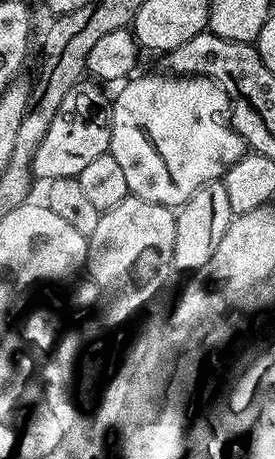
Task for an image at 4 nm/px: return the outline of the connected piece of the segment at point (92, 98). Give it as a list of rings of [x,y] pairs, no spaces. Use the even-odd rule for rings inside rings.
[[[81,81],[70,89],[70,93],[66,93],[62,109],[58,109],[54,120],[50,121],[50,129],[46,131],[42,145],[38,145],[38,153],[34,153],[32,158],[32,174],[37,180],[78,177],[94,161],[94,157],[105,154],[111,148],[112,99],[103,89],[99,82]]]

